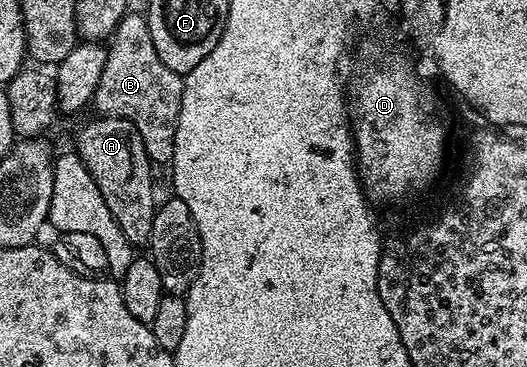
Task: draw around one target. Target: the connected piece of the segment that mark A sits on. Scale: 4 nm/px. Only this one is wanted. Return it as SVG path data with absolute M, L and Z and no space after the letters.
M95 118L77 133L75 154L86 165L90 177L94 177L102 201L106 201L106 209L110 209L110 217L118 221L118 229L122 229L133 248L143 248L152 236L152 218L158 206L158 198L152 192L154 164L148 158L138 129L130 121Z

